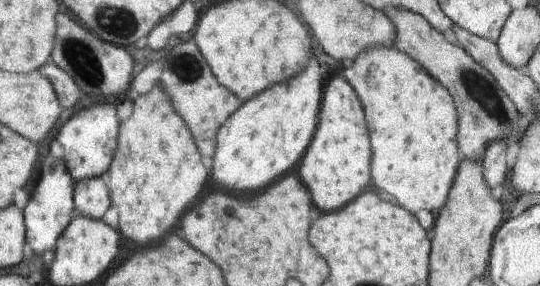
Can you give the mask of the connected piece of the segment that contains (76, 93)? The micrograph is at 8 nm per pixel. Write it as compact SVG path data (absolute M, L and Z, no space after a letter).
M51 59L37 70L51 81L60 105L68 111L74 109L76 103L80 101L80 88L76 85L76 82Z

